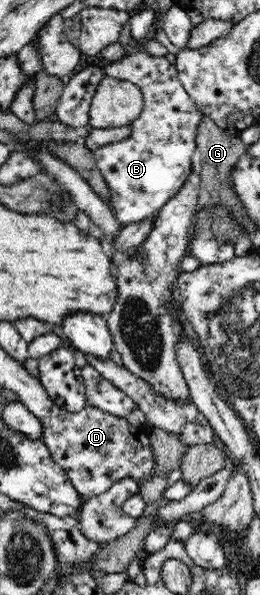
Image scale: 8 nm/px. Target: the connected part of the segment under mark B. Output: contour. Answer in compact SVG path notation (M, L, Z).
M142 50L110 62L101 70L104 76L137 85L143 93L143 110L130 123L130 137L93 150L95 165L110 190L109 208L116 222L126 226L151 219L182 189L192 173L196 131L203 113L180 83L175 64L165 56L152 56Z

